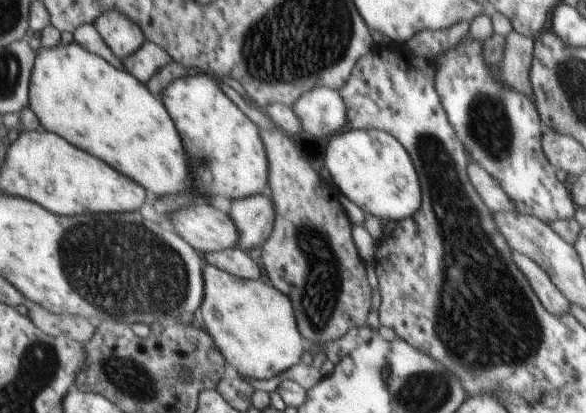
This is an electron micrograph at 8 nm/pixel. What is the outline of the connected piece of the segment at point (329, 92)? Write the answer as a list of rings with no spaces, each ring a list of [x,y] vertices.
[[[324,86],[302,94],[290,109],[299,119],[301,131],[315,138],[336,133],[347,122],[338,92]]]

